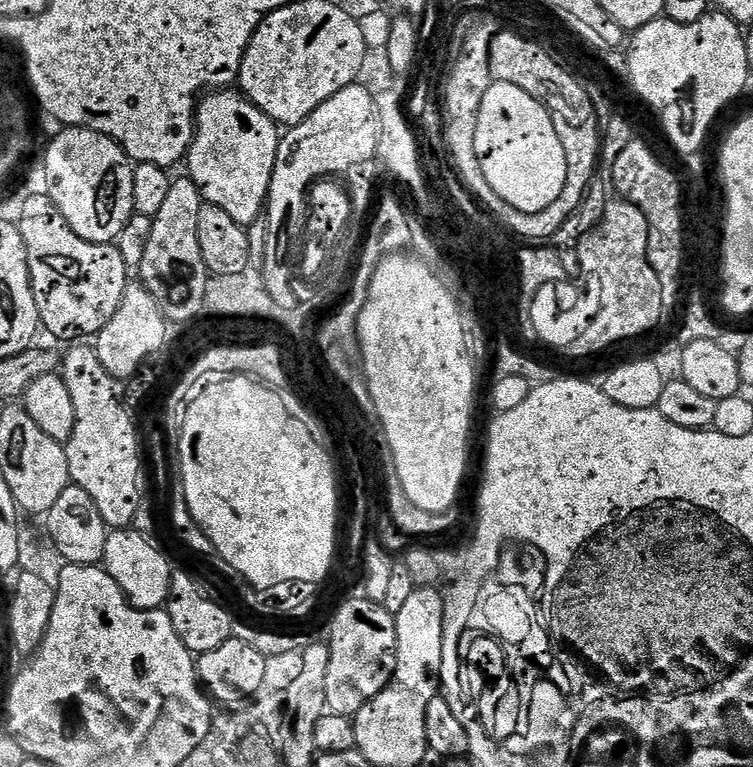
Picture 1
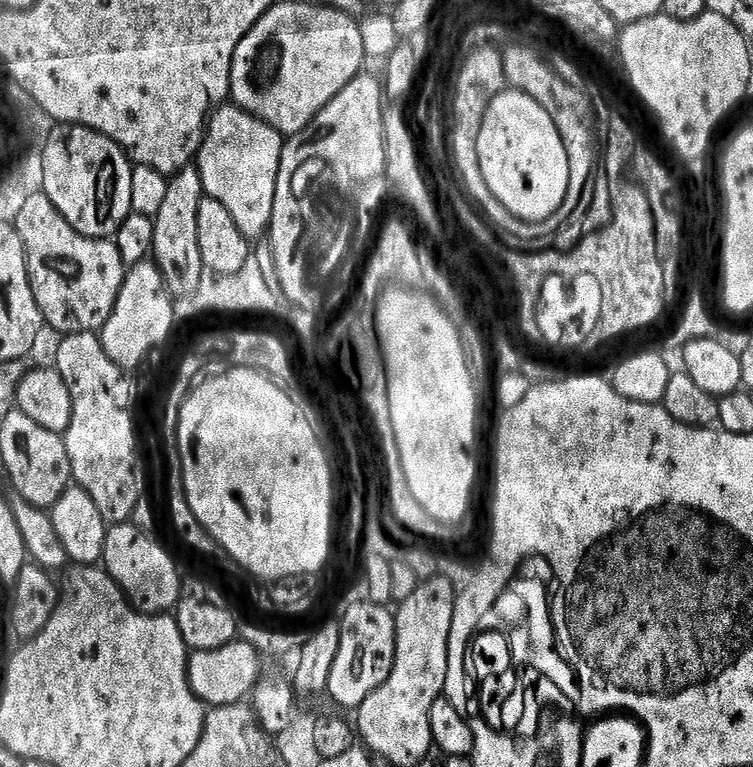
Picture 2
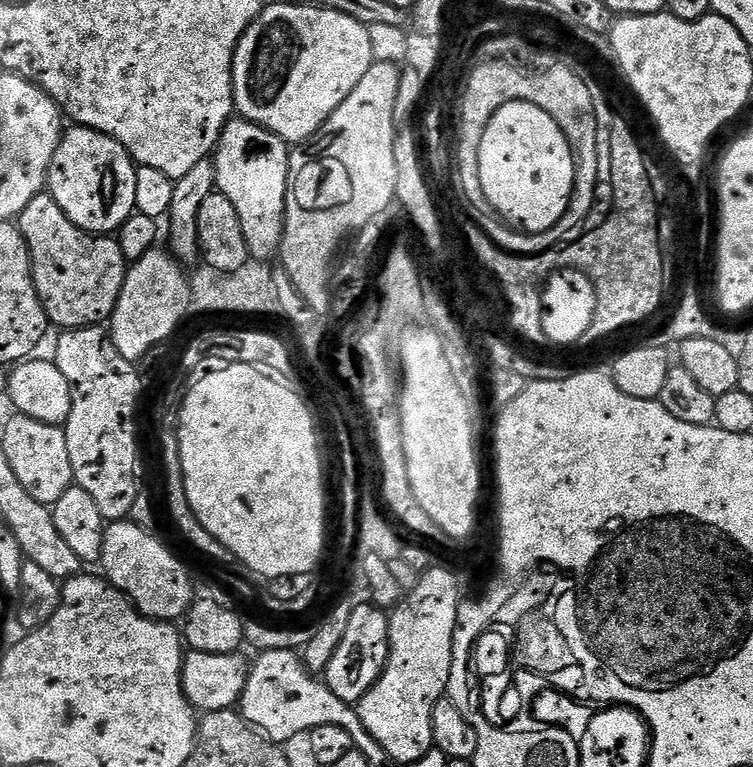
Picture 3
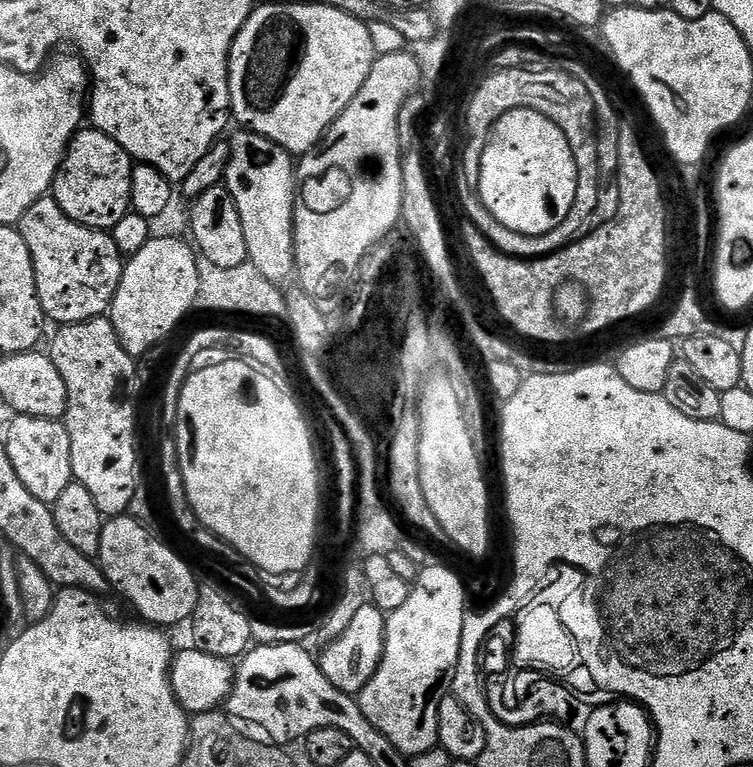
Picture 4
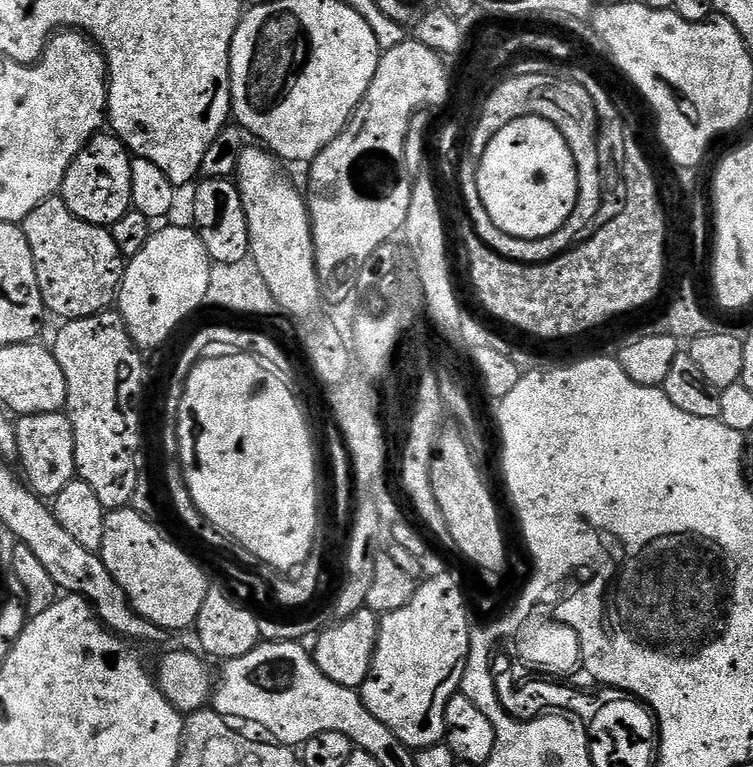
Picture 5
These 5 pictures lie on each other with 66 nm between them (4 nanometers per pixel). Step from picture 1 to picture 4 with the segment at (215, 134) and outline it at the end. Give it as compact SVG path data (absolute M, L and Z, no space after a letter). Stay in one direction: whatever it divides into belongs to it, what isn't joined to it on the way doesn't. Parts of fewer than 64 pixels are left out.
M247 130L237 131L236 137L230 140L230 162L226 166L223 183L234 198L234 206L238 206L238 214L242 218L242 230L246 237L246 254L248 263L262 273L262 278L270 278L270 282L277 286L283 285L287 276L291 277L296 271L294 250L294 214L298 199L298 185L296 183L296 168L293 153L282 146L262 138L262 134Z

